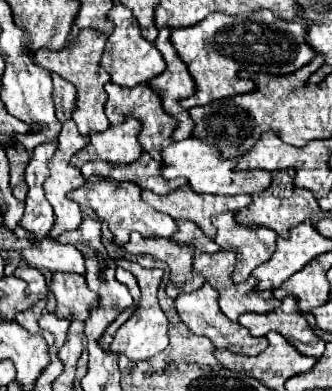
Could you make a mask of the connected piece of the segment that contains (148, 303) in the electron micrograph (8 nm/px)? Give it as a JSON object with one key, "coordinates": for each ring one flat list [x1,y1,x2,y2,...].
{"coordinates":[[119,259,117,265,135,275,135,279,139,281,139,287,141,287,141,301,139,301,139,307,131,315,131,319,127,319,127,323,117,329,109,349,113,353,117,353,117,355,125,355,131,361,153,359,169,345,169,339,167,339,167,317,165,317,165,313,161,311,161,307,157,303,157,287,161,283,163,271,161,269,145,269,145,267,137,265,137,263,131,263,131,261,125,261,125,259]]}

